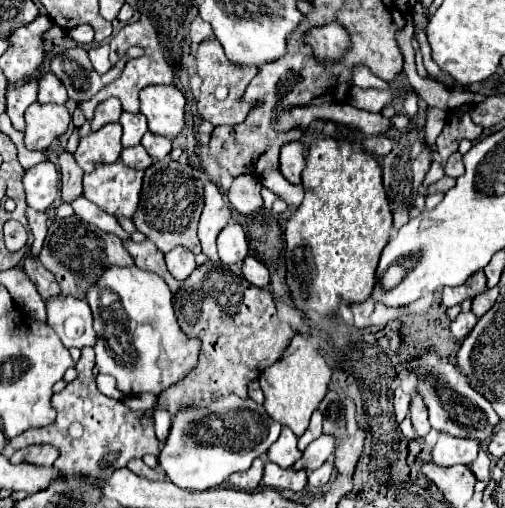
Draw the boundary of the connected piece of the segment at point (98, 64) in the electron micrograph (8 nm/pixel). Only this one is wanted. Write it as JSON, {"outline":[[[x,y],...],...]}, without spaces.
{"outline":[[[100,44],[90,48],[90,60],[94,64],[94,68],[98,72],[108,72],[110,70],[110,62],[108,62],[108,44]]]}

